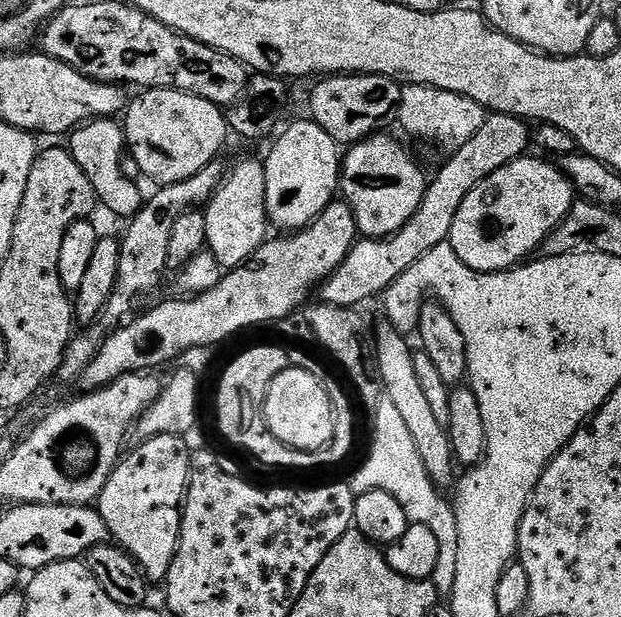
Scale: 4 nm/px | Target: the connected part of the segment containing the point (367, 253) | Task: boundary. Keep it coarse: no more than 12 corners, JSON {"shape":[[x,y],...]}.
{"shape":[[499,112],[432,176],[395,236],[359,239],[321,285],[358,308],[432,246],[460,202],[527,155],[532,128]]}

